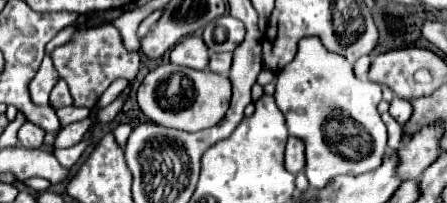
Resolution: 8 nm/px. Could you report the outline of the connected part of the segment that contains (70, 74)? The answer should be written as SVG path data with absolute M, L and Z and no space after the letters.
M101 25L89 31L75 33L65 45L57 47L53 53L53 63L59 75L67 81L69 91L77 107L93 109L103 95L103 91L117 79L133 79L139 71L139 51L129 51L123 45L121 33L113 25Z

